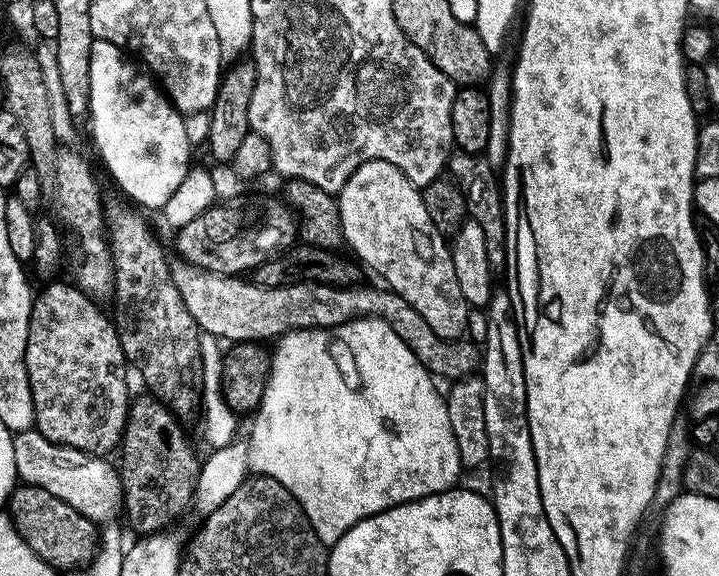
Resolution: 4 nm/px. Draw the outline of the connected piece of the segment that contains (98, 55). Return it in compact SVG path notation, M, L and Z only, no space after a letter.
M93 39L92 49L90 50L90 86L88 87L88 114L87 119L92 120L92 140L96 143L96 148L100 151L100 158L108 167L113 178L116 179L116 184L121 188L123 195L127 197L133 205L139 206L141 209L149 210L148 208L160 208L168 206L171 202L171 196L181 186L183 179L186 178L190 169L188 159L192 156L192 144L188 141L188 128L184 125L185 117L178 111L172 101L162 91L159 83L147 71L135 68L126 55L125 49L118 44L111 44L109 40Z

